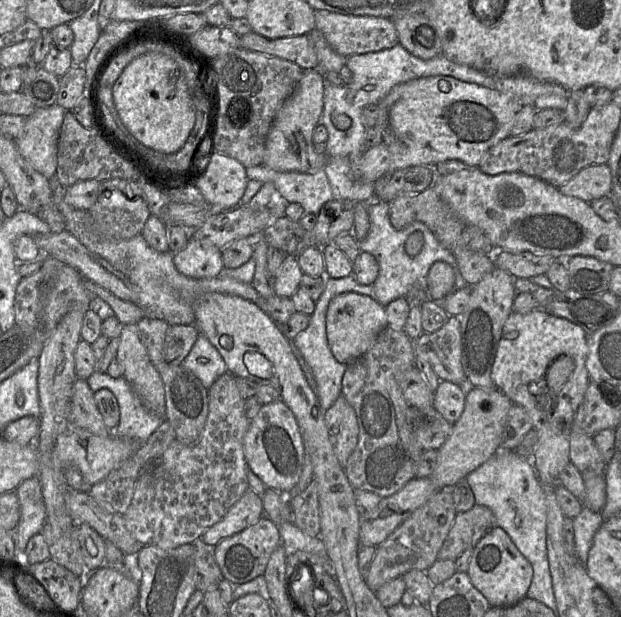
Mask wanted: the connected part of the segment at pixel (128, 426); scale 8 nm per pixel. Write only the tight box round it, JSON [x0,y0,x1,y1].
[87,369,165,444]

